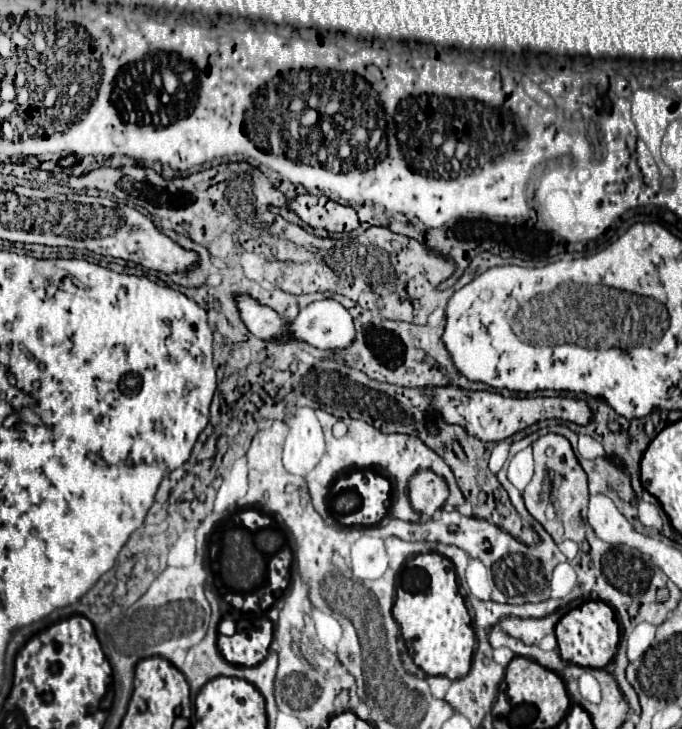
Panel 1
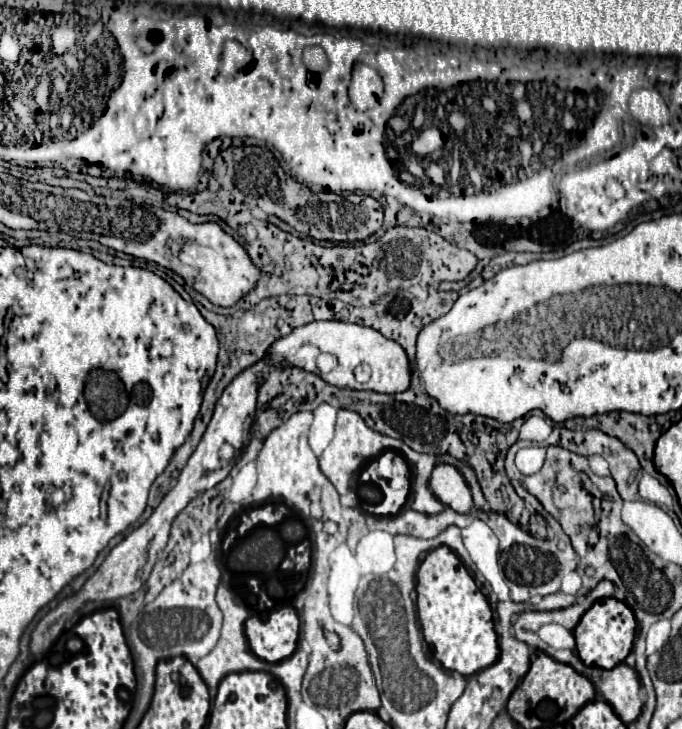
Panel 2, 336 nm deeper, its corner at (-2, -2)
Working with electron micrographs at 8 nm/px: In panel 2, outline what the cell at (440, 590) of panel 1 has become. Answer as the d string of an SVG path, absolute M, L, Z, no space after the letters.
M442 545L426 555L418 569L416 593L418 619L424 639L434 647L434 657L446 669L458 671L462 675L474 675L496 663L500 647L494 631L492 607L452 549Z

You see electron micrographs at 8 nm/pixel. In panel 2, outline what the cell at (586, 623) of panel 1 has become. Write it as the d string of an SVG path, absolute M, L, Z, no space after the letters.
M614 597L602 599L602 601L596 601L584 613L584 617L574 629L574 637L576 637L576 651L586 665L612 669L618 663L622 663L632 651L634 637L636 637L636 619L632 615L632 609L626 603Z

